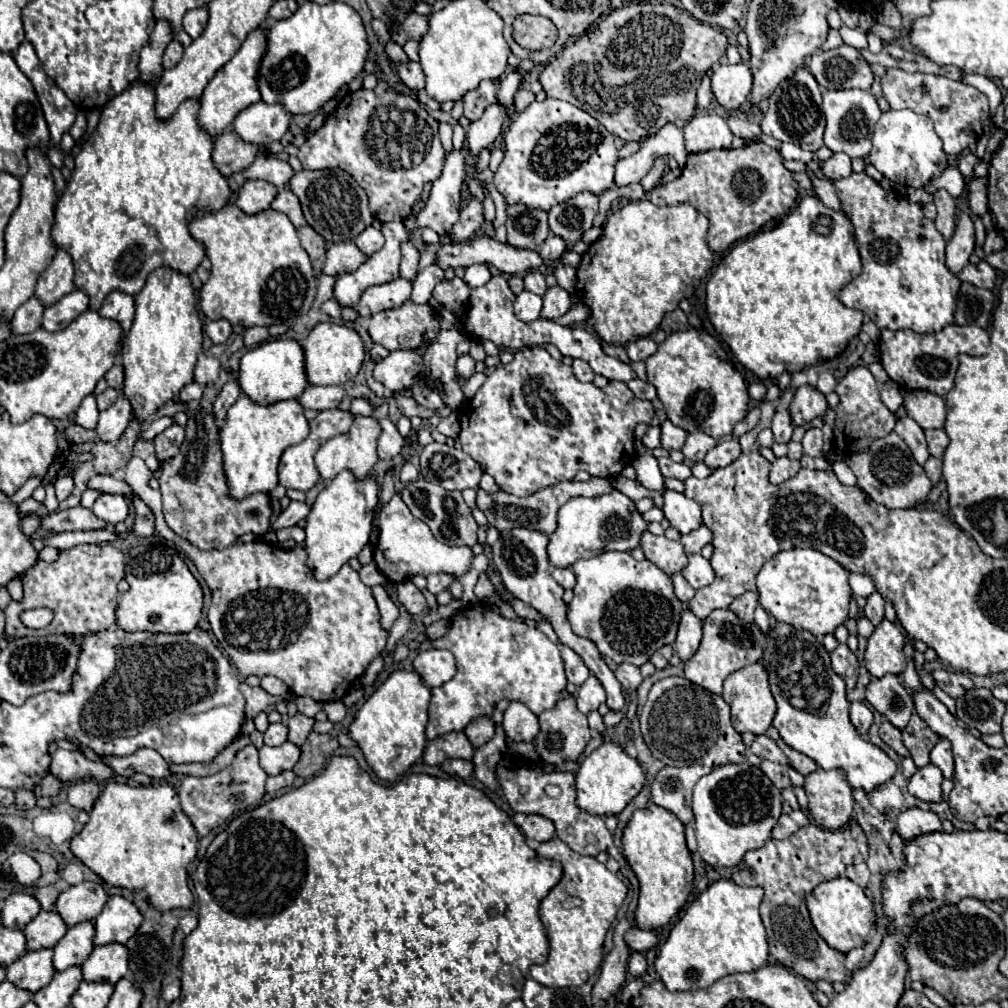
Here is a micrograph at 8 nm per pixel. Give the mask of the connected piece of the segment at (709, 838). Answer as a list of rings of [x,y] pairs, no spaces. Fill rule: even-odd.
[[[740,762],[718,766],[702,776],[694,788],[692,808],[696,818],[698,854],[702,860],[712,868],[734,868],[742,862],[746,852],[762,848],[770,838],[782,812],[782,796],[760,768]]]

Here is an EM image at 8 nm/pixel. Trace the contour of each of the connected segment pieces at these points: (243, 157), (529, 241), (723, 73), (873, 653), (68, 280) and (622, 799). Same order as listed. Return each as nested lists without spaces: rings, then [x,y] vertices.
[[[228,128],[220,136],[216,136],[212,158],[224,176],[232,176],[248,168],[248,164],[252,164],[258,152],[260,146],[240,140],[240,136],[236,136],[236,132]]]
[[[512,204],[506,208],[506,228],[508,244],[516,248],[538,250],[540,244],[548,238],[548,212],[538,208],[528,208],[524,204]]]
[[[744,62],[736,66],[718,64],[712,74],[712,92],[726,110],[738,110],[748,102],[752,92],[750,68]]]
[[[882,620],[866,646],[866,670],[870,676],[880,678],[886,674],[902,674],[906,670],[904,634],[898,624]]]
[[[62,248],[56,252],[52,264],[40,274],[36,284],[36,298],[40,298],[46,306],[58,302],[62,296],[76,290],[74,286],[74,264],[72,256]]]
[[[604,742],[598,750],[594,750],[590,756],[584,758],[584,762],[576,772],[576,790],[578,790],[576,804],[588,814],[616,816],[644,788],[644,782],[646,776],[642,772],[640,762],[630,754],[626,754],[626,750],[620,744]]]

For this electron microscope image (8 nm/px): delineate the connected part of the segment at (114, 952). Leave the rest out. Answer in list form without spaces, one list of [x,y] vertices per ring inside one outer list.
[[[104,944],[96,946],[88,960],[82,964],[86,982],[106,980],[116,984],[128,972],[128,948],[124,944]]]

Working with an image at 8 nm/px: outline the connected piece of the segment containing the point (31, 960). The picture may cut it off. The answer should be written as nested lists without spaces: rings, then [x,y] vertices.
[[[28,950],[24,956],[14,960],[8,966],[6,980],[16,984],[18,988],[38,992],[42,986],[46,986],[54,976],[54,964],[52,964],[52,950]]]

